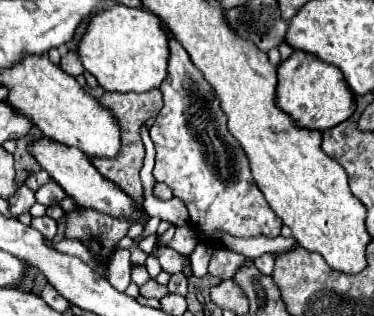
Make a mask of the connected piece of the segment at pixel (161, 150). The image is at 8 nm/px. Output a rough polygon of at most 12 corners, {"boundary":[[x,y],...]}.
{"boundary":[[173,37],[153,177],[197,237],[277,237],[283,223]]}

